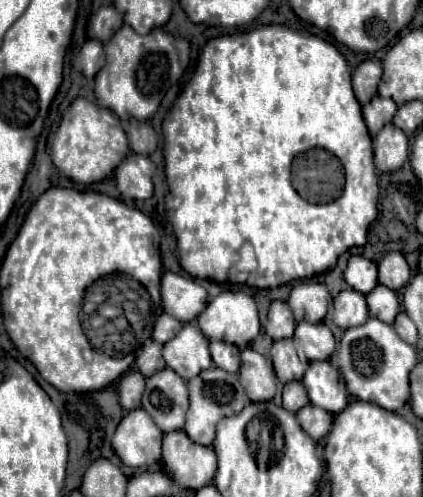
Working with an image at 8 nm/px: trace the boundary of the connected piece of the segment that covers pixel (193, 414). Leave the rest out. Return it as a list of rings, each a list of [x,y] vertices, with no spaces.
[[[193,377],[187,381],[189,387],[189,397],[191,405],[187,411],[187,423],[185,423],[185,433],[201,445],[211,445],[215,439],[215,427],[217,423],[231,413],[239,413],[247,401],[245,395],[237,393],[233,395],[233,401],[227,405],[219,405],[203,395],[203,381],[199,377]]]

